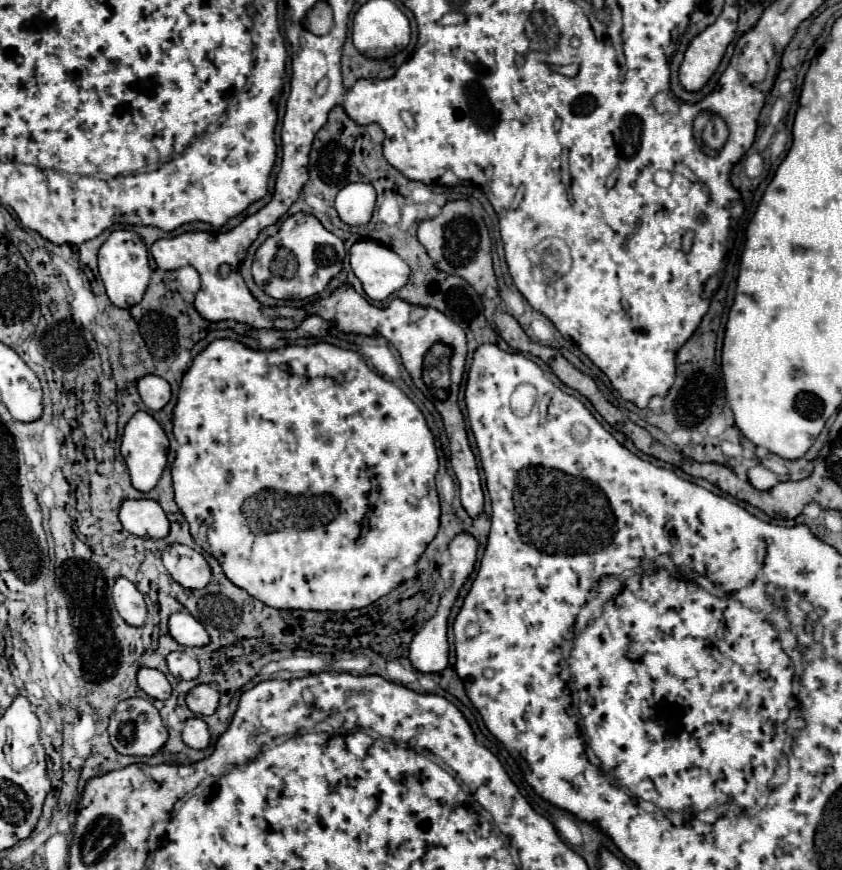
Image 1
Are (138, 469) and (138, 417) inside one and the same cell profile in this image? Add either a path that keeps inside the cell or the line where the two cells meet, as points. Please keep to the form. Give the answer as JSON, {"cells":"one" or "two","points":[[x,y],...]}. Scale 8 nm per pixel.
{"cells":"one","points":[[153,439]]}

